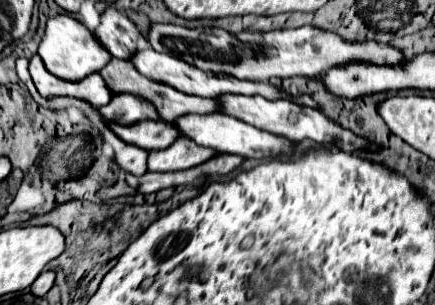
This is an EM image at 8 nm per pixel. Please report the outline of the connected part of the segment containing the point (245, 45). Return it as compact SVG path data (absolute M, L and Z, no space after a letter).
M152 25L150 45L158 53L168 53L178 57L190 65L196 65L202 71L226 73L238 79L248 81L270 81L272 77L318 77L336 65L354 63L370 63L370 65L402 65L404 55L400 49L392 45L382 45L378 41L346 41L340 35L318 29L314 25L296 27L296 29L276 29L268 33L228 33L220 27L198 27L188 29L180 25Z

